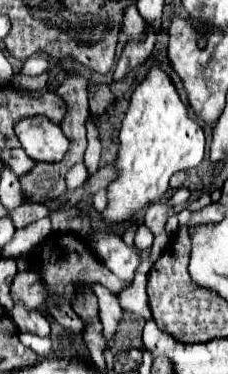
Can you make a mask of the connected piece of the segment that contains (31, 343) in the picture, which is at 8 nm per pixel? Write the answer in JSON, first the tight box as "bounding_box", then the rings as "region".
{"bounding_box":[18,333,52,357],"region":[[[20,333],[18,337],[20,337],[20,343],[22,345],[30,347],[40,357],[46,357],[50,353],[50,349],[52,349],[52,343],[50,343],[48,337],[38,337],[34,333]]]}

